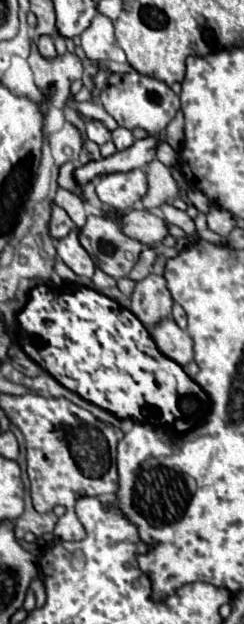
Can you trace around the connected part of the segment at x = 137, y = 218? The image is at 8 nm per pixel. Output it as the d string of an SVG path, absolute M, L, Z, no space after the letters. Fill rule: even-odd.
M134 209L130 211L124 219L122 219L122 231L132 237L138 239L144 245L152 245L152 243L162 243L162 239L168 235L168 223L146 211L146 209Z

